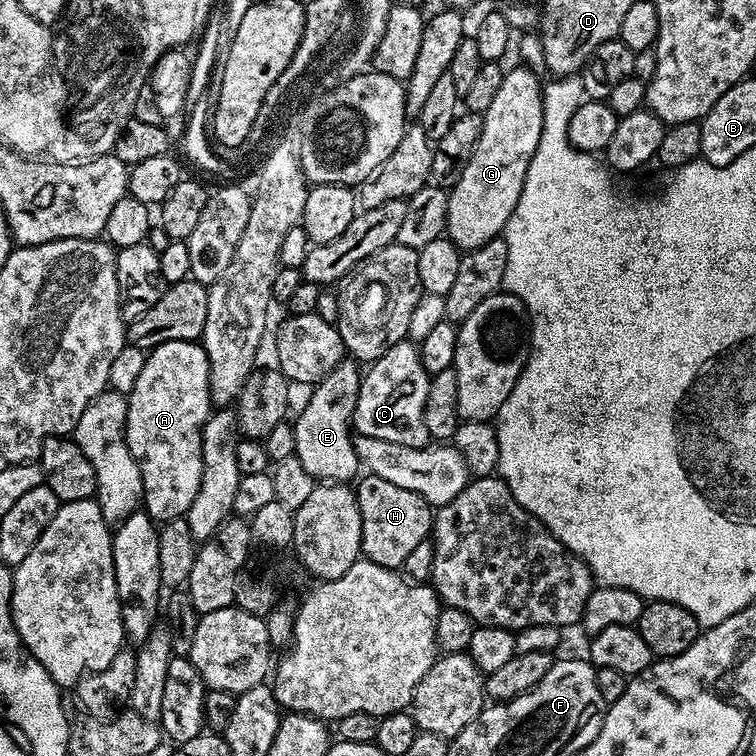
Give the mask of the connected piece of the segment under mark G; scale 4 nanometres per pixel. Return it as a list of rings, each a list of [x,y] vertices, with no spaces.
[[[519,67],[505,71],[494,102],[482,113],[484,125],[478,146],[470,162],[466,162],[466,170],[462,170],[458,182],[448,192],[446,235],[461,250],[482,246],[503,233],[510,214],[514,214],[514,206],[518,206],[530,158],[538,150],[538,138],[542,138],[542,80],[529,67]]]

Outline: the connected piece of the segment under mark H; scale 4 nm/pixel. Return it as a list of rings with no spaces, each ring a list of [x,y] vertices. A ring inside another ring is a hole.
[[[371,474],[365,477],[365,480],[361,479],[354,488],[362,514],[360,550],[363,559],[378,566],[403,569],[406,557],[414,551],[418,542],[429,539],[434,509],[421,496],[414,494],[414,490],[402,490],[402,486],[394,486],[386,482],[386,478],[378,478]]]

